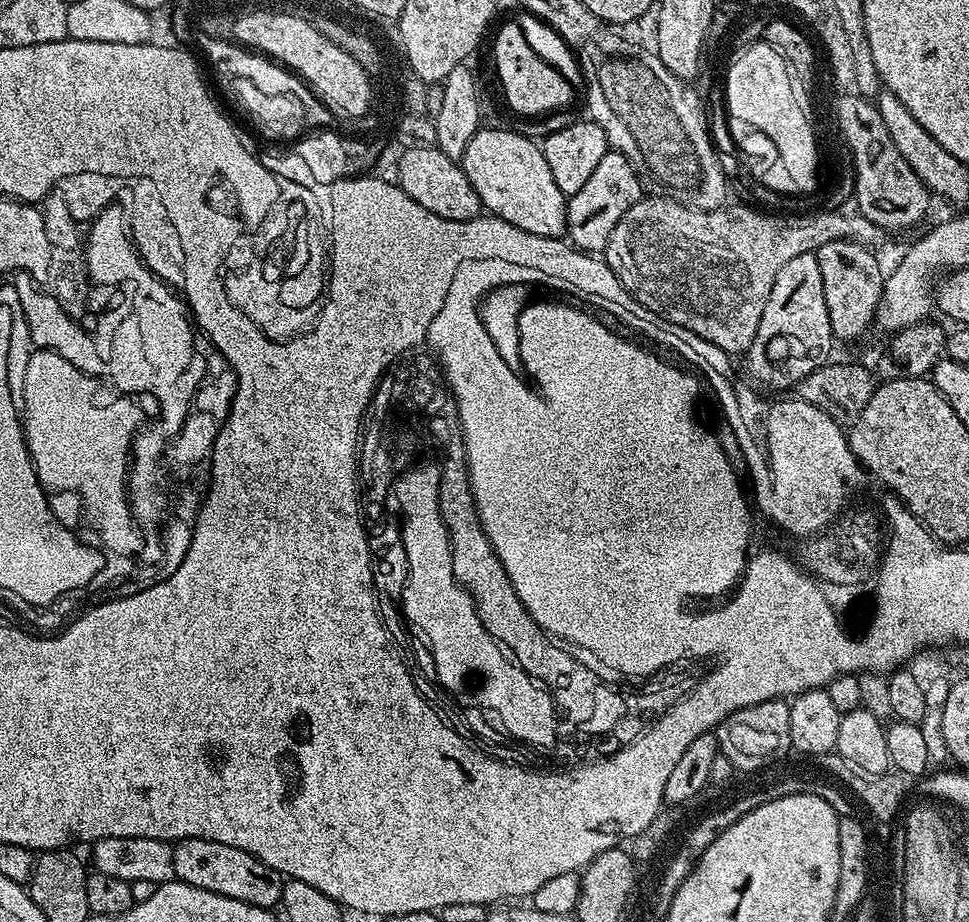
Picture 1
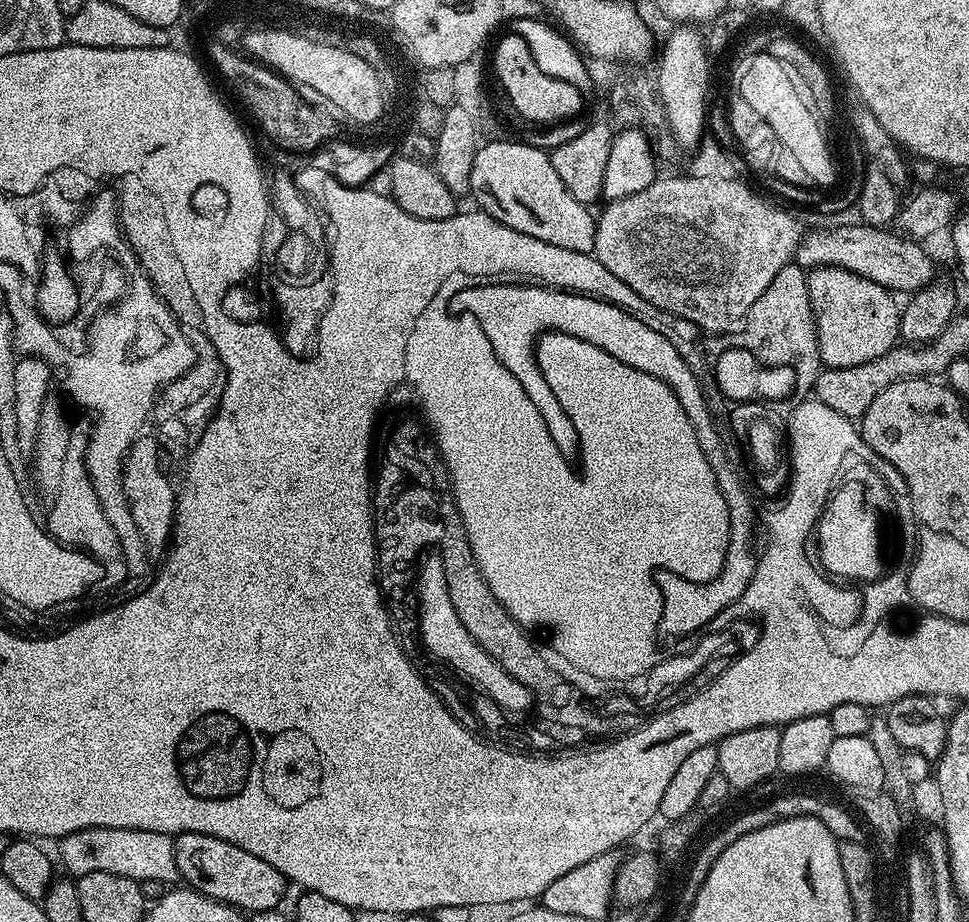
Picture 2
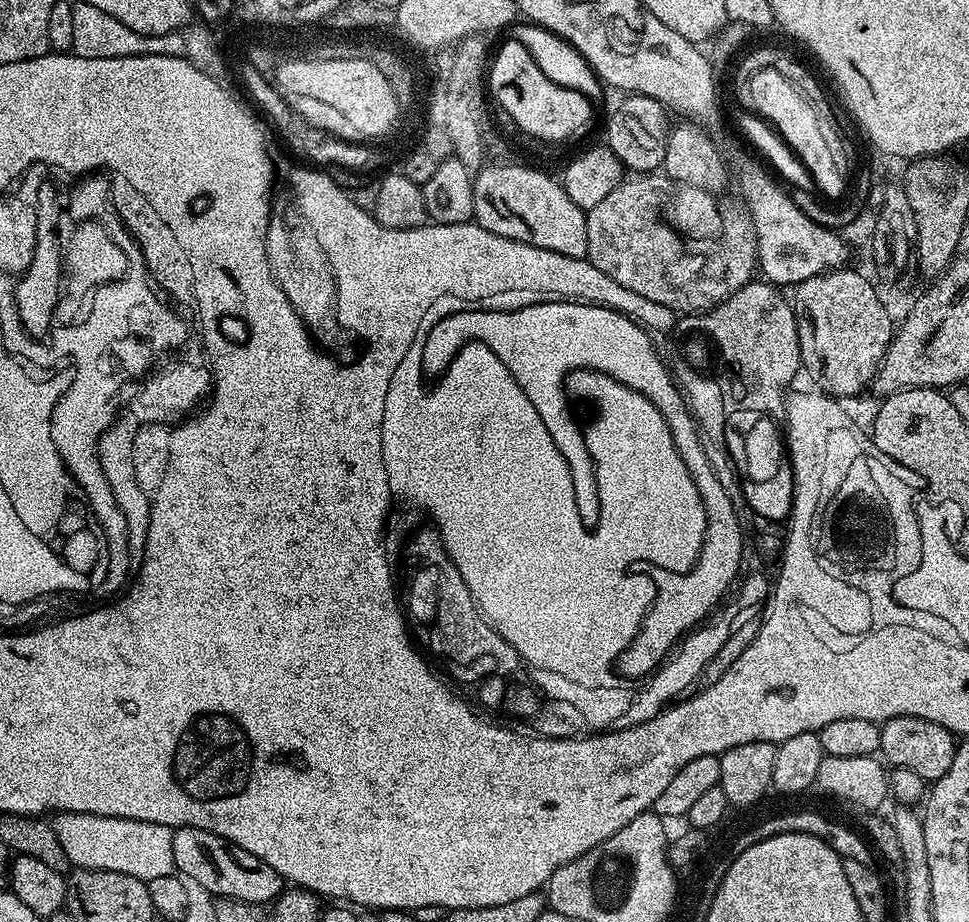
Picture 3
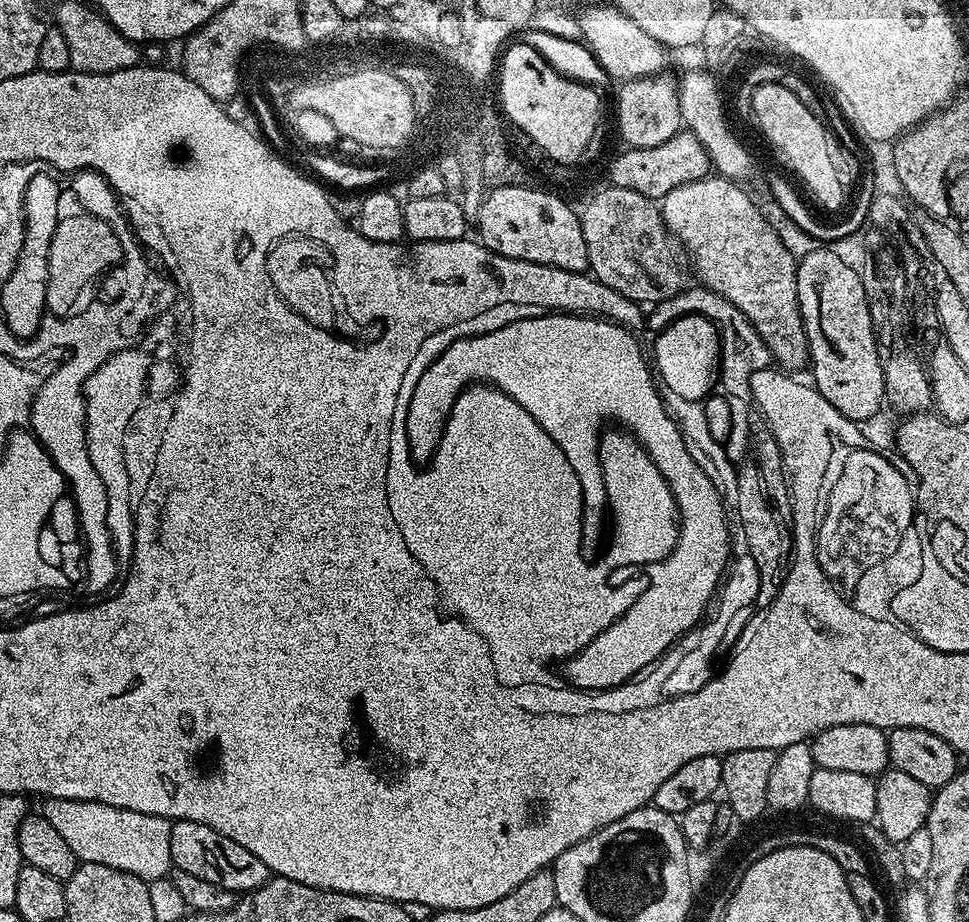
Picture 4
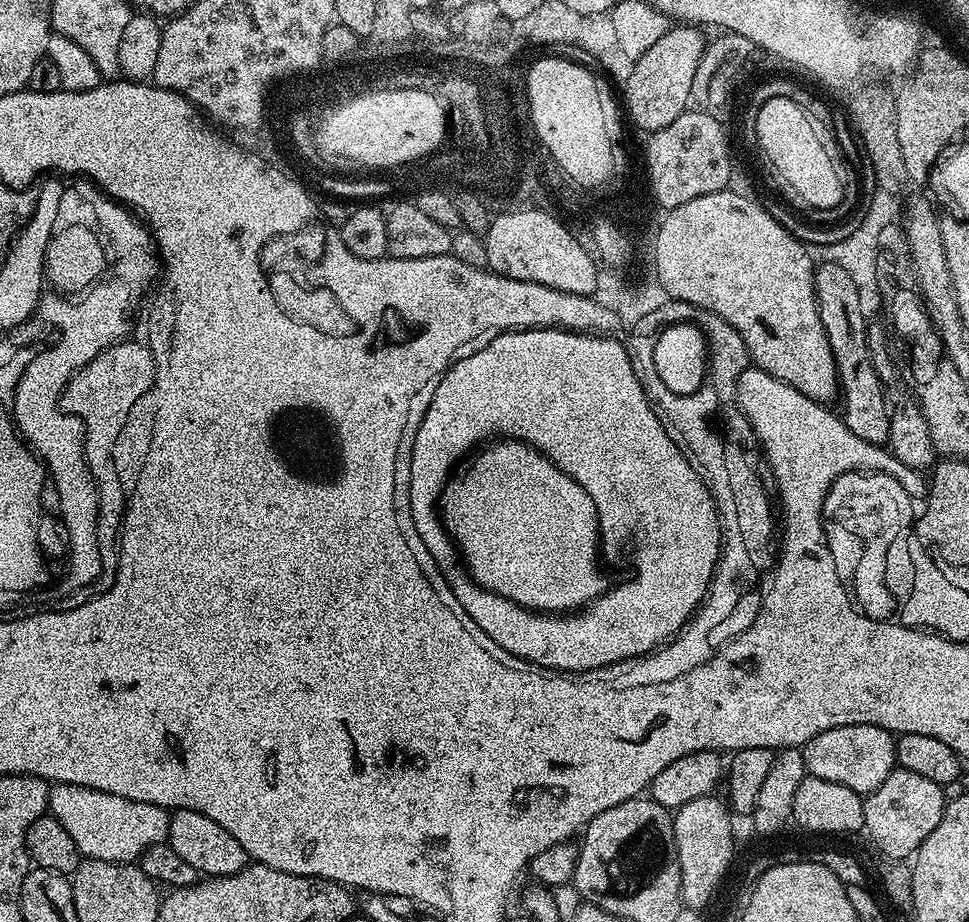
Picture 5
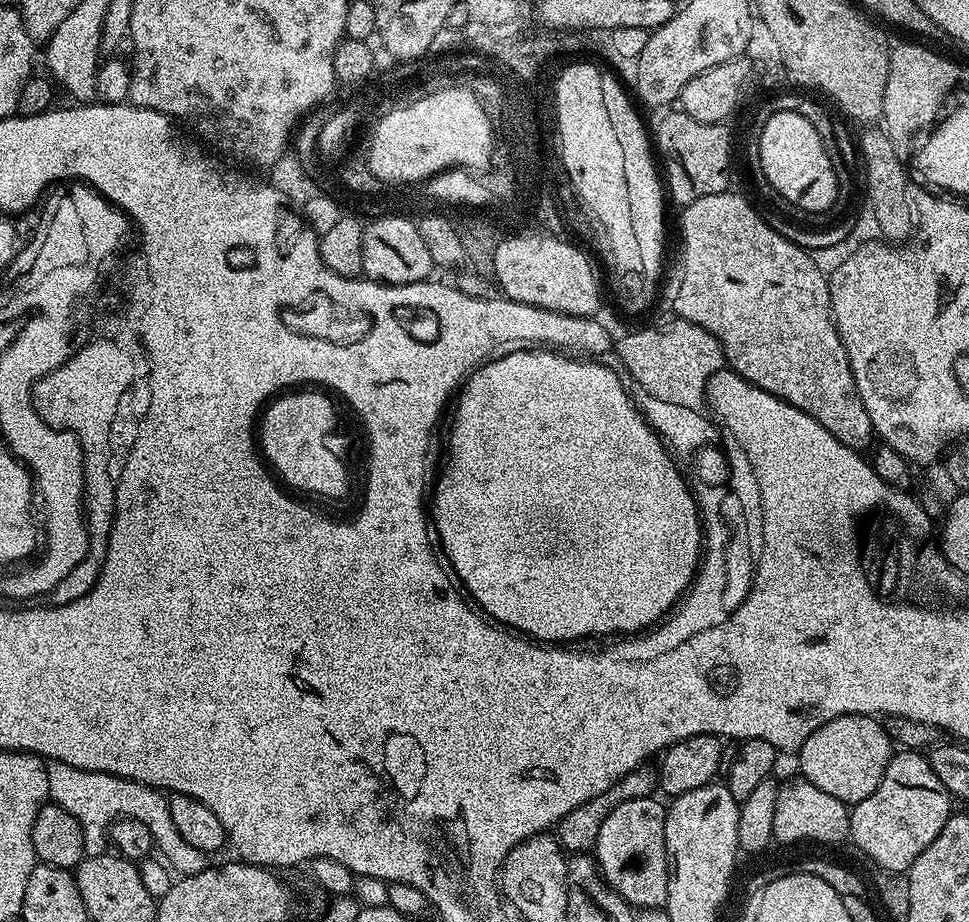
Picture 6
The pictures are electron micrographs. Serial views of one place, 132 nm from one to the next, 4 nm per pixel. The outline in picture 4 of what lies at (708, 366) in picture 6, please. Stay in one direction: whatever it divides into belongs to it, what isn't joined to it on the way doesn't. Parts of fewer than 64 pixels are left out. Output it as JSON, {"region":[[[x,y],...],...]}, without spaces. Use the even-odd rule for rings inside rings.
{"region":[[[703,286],[685,287],[683,291],[674,294],[672,297],[666,298],[664,301],[658,301],[651,305],[650,311],[646,316],[646,328],[647,331],[652,331],[652,334],[657,334],[663,331],[664,328],[674,323],[676,319],[682,318],[684,315],[702,315],[706,319],[710,319],[716,324],[717,330],[720,332],[720,340],[726,340],[726,342],[720,342],[720,344],[726,344],[726,348],[720,348],[720,350],[726,350],[726,352],[720,352],[720,364],[718,376],[732,376],[736,370],[740,370],[746,362],[744,360],[756,360],[758,354],[770,354],[770,350],[766,346],[766,342],[762,342],[762,338],[758,334],[758,330],[752,323],[746,318],[746,314],[742,314],[742,310],[738,310],[738,306],[734,306],[734,302],[728,302],[726,298],[722,298],[722,294],[717,292],[711,292],[708,288]],[[732,340],[742,340],[746,342],[748,350],[740,360],[738,358],[732,358],[730,352],[728,352],[728,344]]]}

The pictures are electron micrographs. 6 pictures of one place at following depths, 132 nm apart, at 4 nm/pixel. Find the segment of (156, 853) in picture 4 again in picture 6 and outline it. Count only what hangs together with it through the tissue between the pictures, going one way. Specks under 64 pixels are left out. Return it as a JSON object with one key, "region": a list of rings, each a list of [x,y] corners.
{"region":[[[54,760],[48,764],[48,799],[51,803],[62,806],[66,814],[74,814],[78,826],[82,826],[85,856],[105,855],[112,823],[123,818],[142,822],[142,826],[150,830],[153,845],[165,856],[160,855],[173,869],[196,870],[201,867],[202,853],[194,850],[194,846],[190,846],[190,842],[185,842],[182,834],[178,834],[178,829],[174,827],[174,818],[170,818],[168,796],[161,789],[114,774],[78,770],[78,766]]]}

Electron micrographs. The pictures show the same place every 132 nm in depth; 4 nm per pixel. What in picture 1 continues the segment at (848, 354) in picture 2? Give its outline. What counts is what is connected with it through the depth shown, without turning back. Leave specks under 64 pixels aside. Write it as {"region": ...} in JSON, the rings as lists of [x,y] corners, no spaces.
{"region":[[[831,240],[815,251],[818,270],[822,270],[822,294],[826,294],[826,310],[830,314],[832,335],[837,341],[852,340],[873,323],[878,302],[884,293],[885,269],[880,269],[876,252],[864,248],[856,240]]]}

